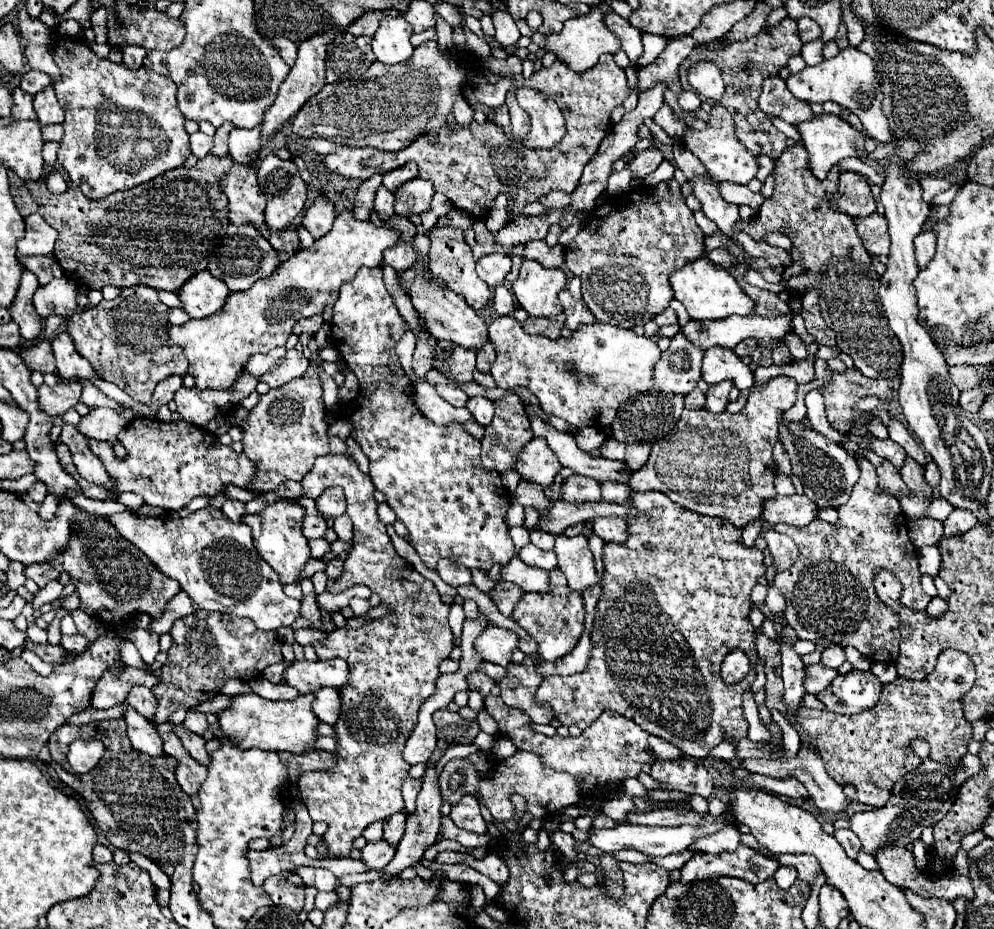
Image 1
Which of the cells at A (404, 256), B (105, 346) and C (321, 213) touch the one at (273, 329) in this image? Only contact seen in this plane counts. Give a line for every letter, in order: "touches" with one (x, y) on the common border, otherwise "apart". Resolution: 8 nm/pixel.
A: touches (386, 249)
B: touches (180, 348)
C: touches (329, 230)

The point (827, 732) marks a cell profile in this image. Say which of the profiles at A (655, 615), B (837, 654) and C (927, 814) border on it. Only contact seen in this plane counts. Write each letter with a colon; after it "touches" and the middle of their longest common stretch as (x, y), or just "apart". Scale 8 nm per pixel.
A: touches (754, 644)
B: apart
C: touches (894, 785)

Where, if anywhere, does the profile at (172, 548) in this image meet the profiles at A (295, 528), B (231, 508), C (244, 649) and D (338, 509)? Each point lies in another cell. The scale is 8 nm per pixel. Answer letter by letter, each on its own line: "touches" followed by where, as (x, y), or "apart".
A: touches (259, 553)
B: touches (229, 517)
C: touches (237, 615)
D: apart

